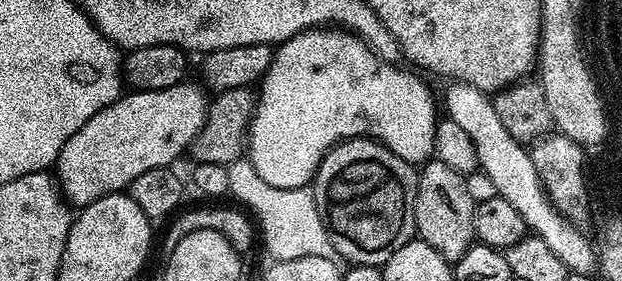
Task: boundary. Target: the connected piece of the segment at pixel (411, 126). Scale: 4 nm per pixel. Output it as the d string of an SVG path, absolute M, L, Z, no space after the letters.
M326 27L305 29L303 33L297 33L295 37L289 37L286 41L281 42L277 46L268 71L262 76L260 88L256 93L254 116L250 119L250 127L248 130L248 160L252 163L252 167L256 167L256 173L260 175L260 179L264 179L264 183L268 183L272 187L305 189L313 182L314 173L320 167L323 155L333 145L338 145L341 141L347 141L353 137L375 138L389 147L393 153L400 155L400 159L404 159L408 164L415 167L421 166L423 163L431 160L432 154L434 153L436 127L440 120L439 106L438 109L434 106L434 97L430 94L429 87L417 77L417 75L419 76L417 72L411 71L409 68L406 68L407 70L397 69L398 67L397 64L386 61L383 57L377 57L362 40L341 27L331 29Z

